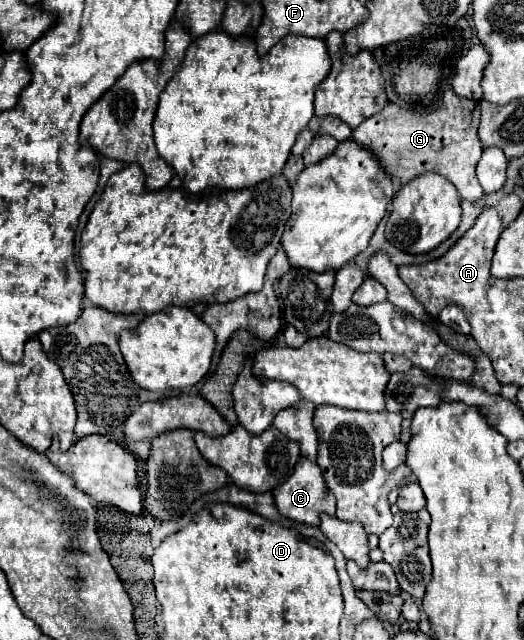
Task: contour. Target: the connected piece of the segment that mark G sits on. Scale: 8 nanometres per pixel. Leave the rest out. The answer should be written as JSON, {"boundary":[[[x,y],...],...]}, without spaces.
{"boundary":[[[449,90],[445,92],[445,100],[437,110],[417,112],[413,108],[401,108],[389,102],[379,114],[357,126],[351,134],[351,140],[367,148],[391,180],[397,182],[399,178],[401,186],[423,172],[435,172],[445,176],[457,188],[463,200],[477,202],[485,196],[475,176],[475,168],[483,152],[477,138],[479,118],[479,100],[461,98]]]}

